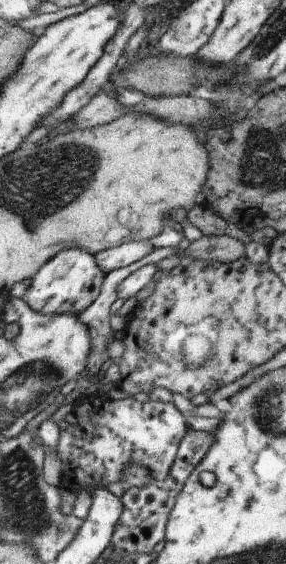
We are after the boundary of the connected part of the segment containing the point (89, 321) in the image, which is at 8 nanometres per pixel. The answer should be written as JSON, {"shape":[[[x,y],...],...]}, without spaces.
{"shape":[[[173,246],[155,247],[143,259],[135,261],[133,265],[127,265],[127,267],[106,274],[98,300],[78,317],[79,321],[88,327],[91,336],[91,355],[107,355],[105,351],[107,351],[109,343],[120,336],[119,333],[111,329],[111,323],[109,323],[112,316],[111,305],[120,297],[118,292],[120,283],[141,267],[157,264],[157,261],[174,255],[176,252],[177,250]]]}

